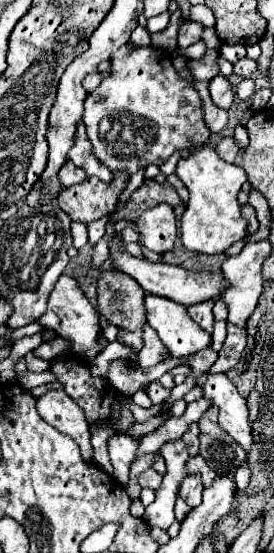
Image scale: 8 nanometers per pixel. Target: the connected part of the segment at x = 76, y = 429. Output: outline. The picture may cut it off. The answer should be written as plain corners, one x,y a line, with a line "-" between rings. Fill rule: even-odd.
65,390
43,394
37,400
37,412
47,424
51,424
55,430
67,434
79,444
85,462
93,462
89,424
85,422
83,410
65,394

